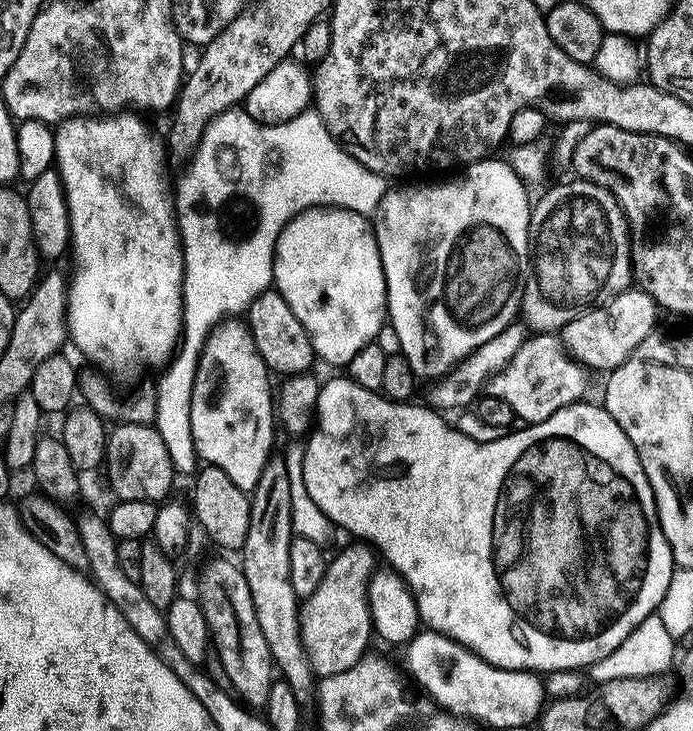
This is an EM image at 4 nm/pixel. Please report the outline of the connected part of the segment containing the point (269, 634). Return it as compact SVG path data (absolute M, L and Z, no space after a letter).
M283 455L269 456L262 478L258 478L258 486L250 494L250 499L250 530L246 530L246 542L242 549L246 586L250 586L250 598L254 602L258 626L262 626L266 646L270 646L272 663L290 690L294 690L297 700L304 702L307 696L313 695L314 673L300 643L298 597L294 586L290 586L290 542L294 533L290 474Z

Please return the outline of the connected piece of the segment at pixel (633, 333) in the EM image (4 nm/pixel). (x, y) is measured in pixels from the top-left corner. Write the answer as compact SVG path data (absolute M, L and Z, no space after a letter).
M629 290L618 294L606 305L577 314L565 328L560 329L558 335L564 351L577 364L588 370L611 370L626 362L631 352L647 336L653 335L656 312L658 313L658 305L647 292Z

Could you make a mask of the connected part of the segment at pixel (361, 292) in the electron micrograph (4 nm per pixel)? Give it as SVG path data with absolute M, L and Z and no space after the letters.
M317 206L315 208L305 208L303 212L298 213L296 217L283 230L280 231L280 237L276 240L276 254L272 261L272 278L275 291L280 293L290 310L302 322L302 326L308 331L312 338L312 348L315 349L317 357L328 364L340 364L346 366L362 346L373 343L380 332L380 327L386 324L386 289L384 287L384 267L380 261L380 247L376 245L376 233L369 217L359 216L356 212L351 212L348 208L334 208L331 206Z

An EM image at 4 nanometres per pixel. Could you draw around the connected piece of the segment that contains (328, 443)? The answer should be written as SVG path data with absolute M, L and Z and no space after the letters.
M347 378L325 383L316 399L318 415L304 450L304 477L310 498L314 498L337 529L345 528L352 538L367 542L381 557L388 559L385 560L387 567L393 568L408 584L421 621L431 631L463 645L493 667L549 674L568 669L584 670L606 659L647 616L659 609L674 571L672 551L656 518L652 487L622 426L618 426L599 403L577 402L567 404L541 424L528 424L521 432L513 431L494 441L478 442L451 423L448 425L439 411L416 403L389 400L379 391L358 386Z

